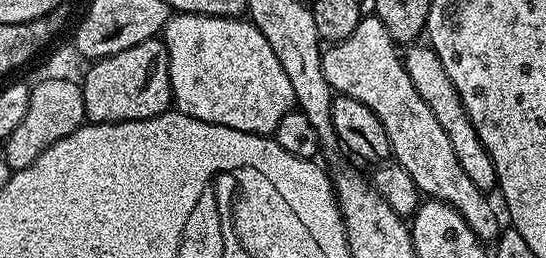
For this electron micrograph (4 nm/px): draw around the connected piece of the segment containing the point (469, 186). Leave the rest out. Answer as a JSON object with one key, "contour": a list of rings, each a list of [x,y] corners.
{"contour":[[[364,16],[348,38],[328,44],[324,48],[325,79],[336,94],[365,103],[365,107],[369,107],[377,115],[377,119],[381,119],[381,127],[385,127],[385,135],[389,135],[394,164],[405,167],[405,171],[409,171],[413,183],[417,183],[420,194],[449,203],[463,216],[465,223],[469,223],[469,227],[477,234],[480,241],[494,242],[501,232],[501,224],[499,225],[499,217],[495,214],[494,207],[487,202],[488,194],[479,189],[477,183],[473,183],[473,179],[465,175],[461,163],[457,163],[457,155],[453,155],[453,146],[449,144],[449,135],[445,135],[441,123],[437,123],[433,111],[429,111],[429,103],[425,103],[425,99],[417,95],[417,87],[413,87],[413,79],[409,79],[400,50],[395,49],[398,49],[397,43],[389,35],[385,23],[377,16]]]}

